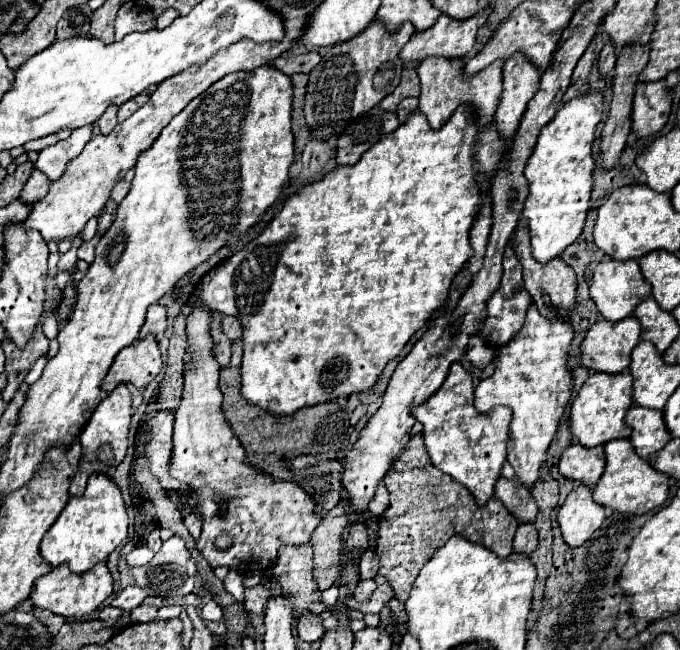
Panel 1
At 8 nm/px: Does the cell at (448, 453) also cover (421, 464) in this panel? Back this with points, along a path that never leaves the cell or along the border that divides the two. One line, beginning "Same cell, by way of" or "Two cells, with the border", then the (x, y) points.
Two cells, with the border (422, 435), (433, 466), (467, 488), (474, 496), (475, 502), (478, 505), (485, 506), (494, 495)

